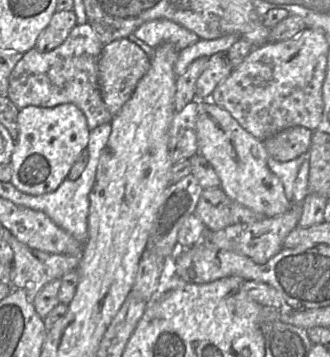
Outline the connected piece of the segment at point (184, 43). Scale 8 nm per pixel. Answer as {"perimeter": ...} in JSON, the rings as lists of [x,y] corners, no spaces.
{"perimeter":[[[163,18],[143,23],[134,31],[133,36],[152,47],[165,42],[172,43],[180,51],[200,40],[194,32]]]}

